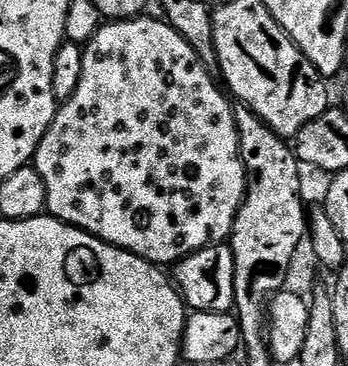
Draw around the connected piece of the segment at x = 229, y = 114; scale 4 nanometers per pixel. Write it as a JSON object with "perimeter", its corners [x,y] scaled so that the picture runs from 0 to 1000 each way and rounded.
{"perimeter":[[[422,46],[299,57],[284,85],[247,115],[239,126],[233,219],[221,227],[221,251],[210,251],[210,262],[198,262],[198,273],[161,298],[158,322],[106,404],[95,451],[118,492],[129,492],[132,582],[144,593],[195,607],[319,672],[345,672],[351,683],[405,699],[422,716],[443,716],[460,732],[480,732],[578,678],[641,667],[661,653],[687,560],[698,555],[710,522],[710,459],[698,451],[687,413],[687,363],[667,270],[595,194],[566,142],[555,142],[549,123],[480,57]]]}

